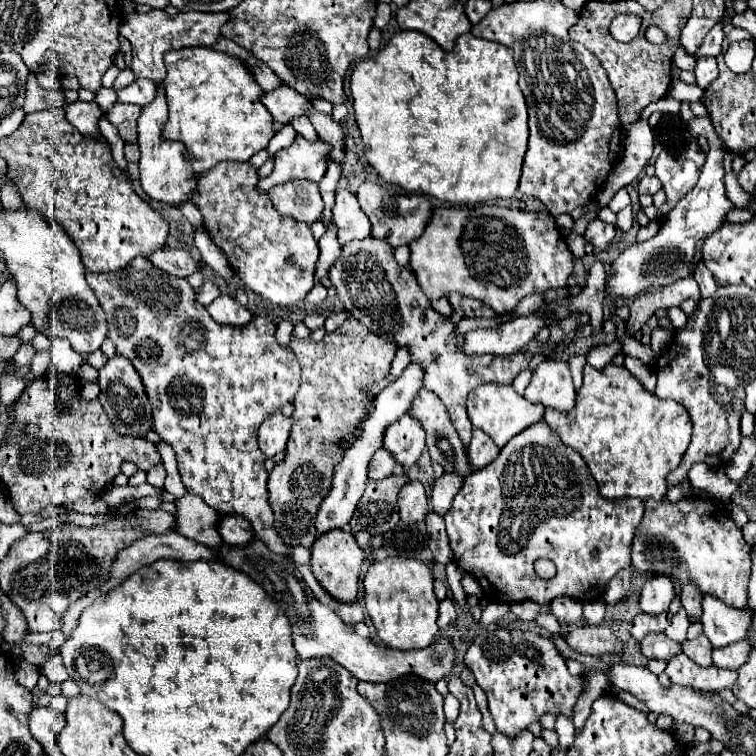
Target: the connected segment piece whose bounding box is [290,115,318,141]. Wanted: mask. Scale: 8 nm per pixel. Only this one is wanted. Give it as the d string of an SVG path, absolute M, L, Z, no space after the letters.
M300 115L300 117L294 117L292 121L290 121L290 125L296 129L296 133L300 133L302 137L308 137L308 139L316 139L318 135L316 135L316 129L312 127L312 123L308 121L308 117L304 117L304 115Z

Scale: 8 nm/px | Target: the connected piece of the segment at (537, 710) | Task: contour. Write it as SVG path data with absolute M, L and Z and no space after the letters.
M480 629L478 635L474 637L472 645L468 647L464 655L464 665L474 673L476 683L484 689L488 697L488 707L490 713L496 721L496 727L500 733L506 733L510 737L518 735L520 731L528 729L534 721L538 721L544 713L554 713L554 715L566 715L572 717L572 707L582 691L582 677L572 677L568 673L564 657L558 653L552 641L530 633L530 631L520 631L520 629Z

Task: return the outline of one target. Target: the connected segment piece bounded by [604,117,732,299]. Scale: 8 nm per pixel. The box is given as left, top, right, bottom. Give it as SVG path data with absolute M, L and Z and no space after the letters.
M694 117L688 123L688 131L692 137L703 136L708 139L708 155L706 155L704 169L700 173L700 181L684 199L678 201L678 205L668 213L668 219L660 223L660 231L656 233L656 237L652 237L644 243L636 243L618 255L618 259L610 267L610 277L604 285L606 297L620 295L620 297L632 299L638 293L644 293L644 291L656 293L660 287L688 277L688 267L694 257L696 241L700 241L700 237L708 237L716 229L720 229L724 223L724 215L732 209L732 203L724 195L724 183L722 183L724 147L720 143L718 135L714 133L710 119Z

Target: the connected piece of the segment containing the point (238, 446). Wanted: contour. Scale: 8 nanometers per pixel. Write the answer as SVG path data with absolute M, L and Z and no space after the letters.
M136 257L126 269L120 269L116 273L86 273L86 281L88 285L94 289L102 311L106 313L106 321L108 321L108 339L116 345L116 351L124 357L128 357L132 361L132 365L138 369L138 375L144 383L144 391L148 393L148 401L152 401L152 429L160 435L160 439L168 445L172 445L174 453L176 453L176 461L178 461L178 471L182 477L184 487L194 493L200 495L212 509L216 509L220 515L240 515L244 519L250 521L254 535L264 541L268 545L268 549L272 549L274 553L280 553L280 549L290 549L282 543L282 539L278 537L276 529L274 529L274 515L272 509L268 505L268 489L266 489L266 479L268 479L268 471L264 469L264 453L260 453L258 447L258 427L260 423L272 415L278 413L280 407L284 403L292 403L298 387L300 387L300 363L296 361L296 355L292 353L290 347L280 347L276 343L276 325L272 323L272 319L256 315L248 325L244 327L234 327L234 325L220 325L216 321L212 321L210 313L206 311L206 307L198 305L194 301L194 289L190 287L190 283L186 279L180 277L172 277L168 273L164 273L162 269L156 269L150 261L146 261L146 257Z

